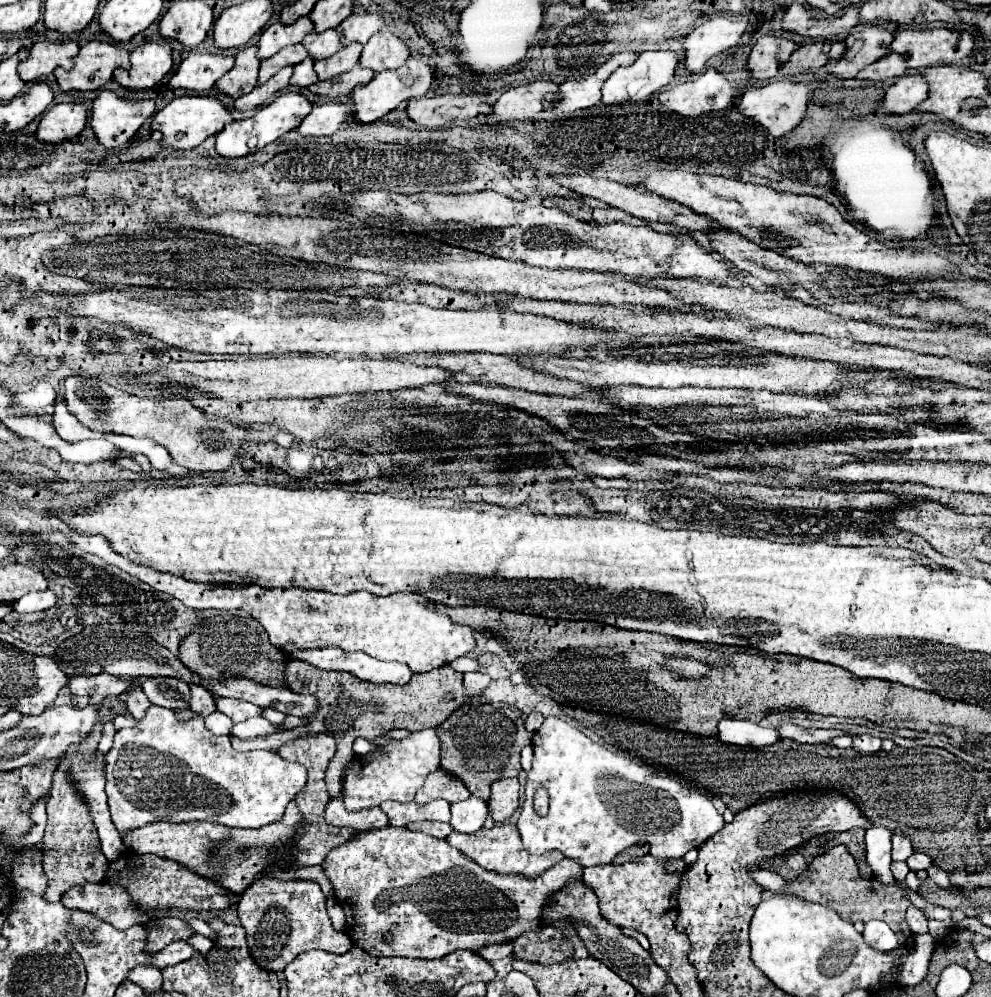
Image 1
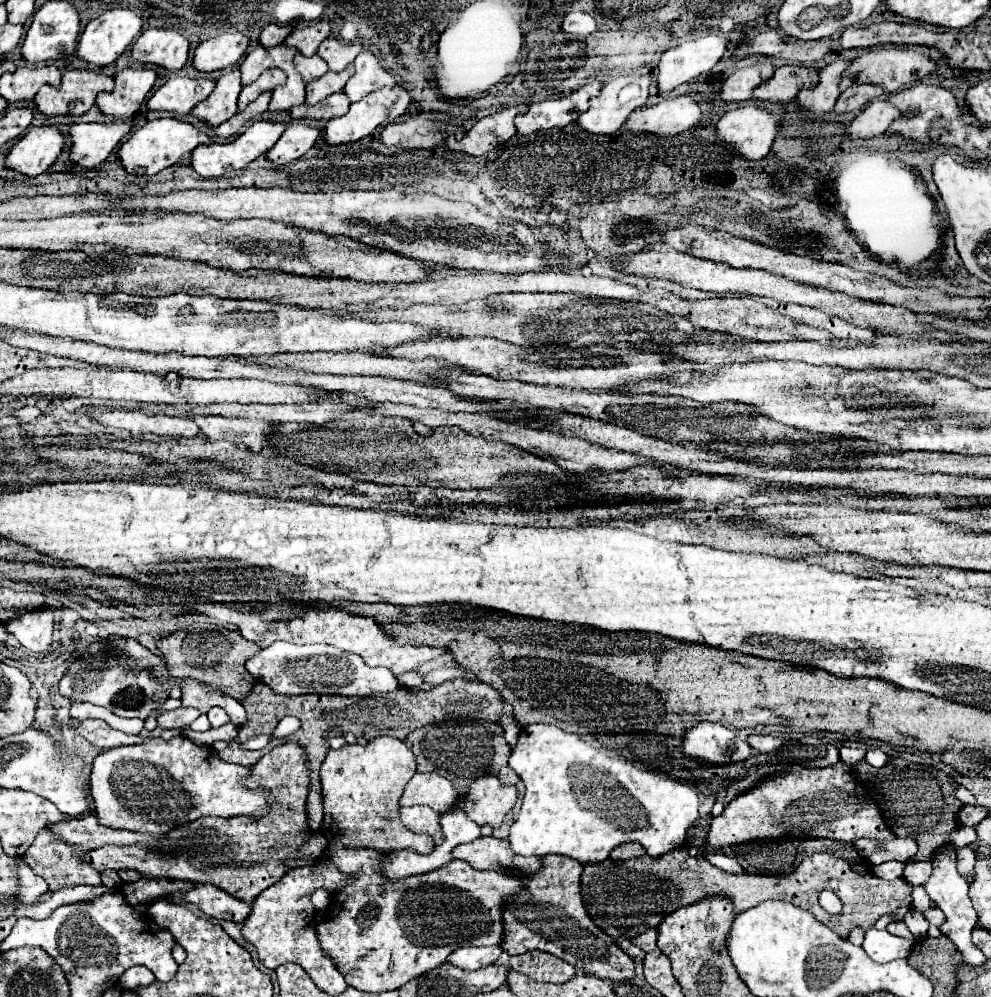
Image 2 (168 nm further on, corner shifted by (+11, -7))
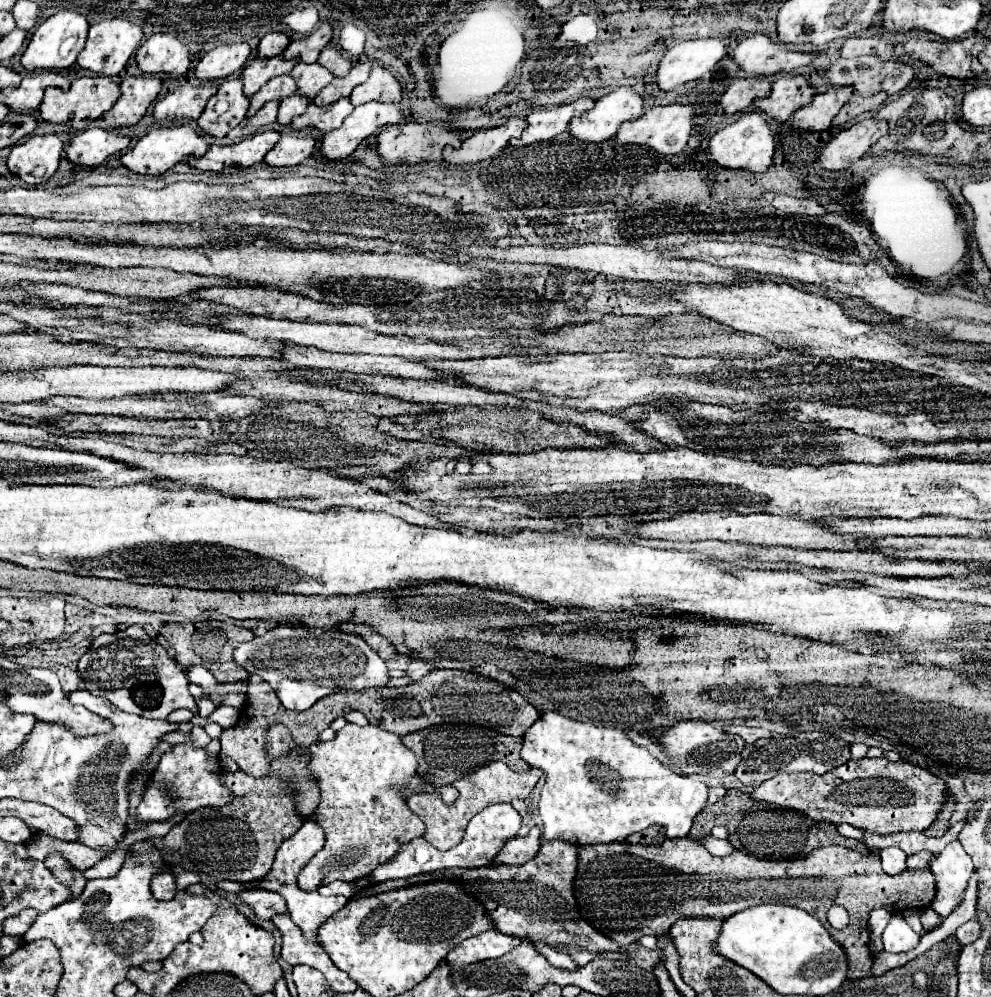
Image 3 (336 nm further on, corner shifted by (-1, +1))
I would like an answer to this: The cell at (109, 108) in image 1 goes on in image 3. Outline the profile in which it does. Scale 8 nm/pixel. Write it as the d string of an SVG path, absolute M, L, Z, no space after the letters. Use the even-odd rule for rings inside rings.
M90 127L82 133L76 133L66 149L66 159L80 167L98 167L110 155L126 151L130 137L120 137L112 129Z

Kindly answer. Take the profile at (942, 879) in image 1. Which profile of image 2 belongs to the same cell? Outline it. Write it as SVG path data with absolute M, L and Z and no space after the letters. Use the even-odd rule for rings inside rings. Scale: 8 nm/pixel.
M910 861L904 869L904 879L910 885L922 885L930 879L932 863L930 861Z

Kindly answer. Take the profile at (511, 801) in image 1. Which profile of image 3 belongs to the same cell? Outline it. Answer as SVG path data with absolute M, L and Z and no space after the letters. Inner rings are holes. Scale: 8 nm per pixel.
M492 761L488 765L484 765L482 769L470 773L470 775L464 775L462 779L454 781L454 787L460 791L460 797L458 801L448 807L442 803L440 795L436 791L432 793L420 793L420 795L412 795L408 799L408 807L424 821L426 825L426 831L424 831L424 839L434 845L436 849L452 849L456 847L460 841L462 841L462 835L468 827L468 821L480 813L484 807L488 805L494 805L494 803L510 803L514 797L518 799L526 799L530 795L530 791L534 789L534 785L538 783L538 779L542 777L542 769L536 769L536 767L530 767L528 771L522 771L522 773L516 773L512 771L506 763L500 763L500 761Z

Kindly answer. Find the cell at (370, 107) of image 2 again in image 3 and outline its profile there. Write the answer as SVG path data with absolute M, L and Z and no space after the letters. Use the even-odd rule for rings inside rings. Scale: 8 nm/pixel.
M364 103L354 107L340 129L324 135L320 153L328 161L346 159L368 135L380 133L382 127L400 123L400 119L400 103Z

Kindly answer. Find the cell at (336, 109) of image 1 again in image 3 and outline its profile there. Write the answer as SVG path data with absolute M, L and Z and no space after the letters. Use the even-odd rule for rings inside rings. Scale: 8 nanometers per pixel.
M290 127L280 137L276 147L268 151L264 157L264 163L270 167L294 167L306 161L314 151L314 139L310 135L302 135L298 131L292 131Z

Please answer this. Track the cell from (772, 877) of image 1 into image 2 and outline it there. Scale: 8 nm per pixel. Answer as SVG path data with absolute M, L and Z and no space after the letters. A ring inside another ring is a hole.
M724 853L708 855L706 859L708 859L714 867L718 867L718 869L722 869L722 871L726 871L726 873L742 873L742 865L740 865L736 859L724 855Z

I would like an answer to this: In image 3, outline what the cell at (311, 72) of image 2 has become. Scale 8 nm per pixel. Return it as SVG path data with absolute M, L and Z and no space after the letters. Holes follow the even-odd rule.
M298 63L292 73L298 85L298 95L314 101L314 97L326 87L326 83L330 83L334 79L334 75L328 75L328 71L324 71L324 67L320 67L318 63Z

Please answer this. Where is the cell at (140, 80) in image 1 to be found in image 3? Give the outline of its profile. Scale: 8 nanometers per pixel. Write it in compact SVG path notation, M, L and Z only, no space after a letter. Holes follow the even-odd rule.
M126 77L120 83L120 99L108 115L102 115L102 119L110 129L138 125L160 89L162 81L158 77Z

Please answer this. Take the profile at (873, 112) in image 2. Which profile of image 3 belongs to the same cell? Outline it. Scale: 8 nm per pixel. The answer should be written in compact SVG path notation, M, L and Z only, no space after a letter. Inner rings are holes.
M864 119L854 123L852 127L840 131L832 137L824 149L820 151L820 165L826 171L842 171L848 169L854 161L858 161L882 135L888 133L888 123Z

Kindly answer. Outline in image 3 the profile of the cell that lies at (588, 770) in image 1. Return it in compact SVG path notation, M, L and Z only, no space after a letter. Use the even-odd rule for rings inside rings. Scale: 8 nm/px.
M544 713L538 721L524 733L522 759L540 767L546 775L538 813L544 821L542 839L562 839L574 845L596 845L596 843L614 843L626 841L628 835L636 831L644 831L650 825L662 825L668 837L686 837L694 817L706 805L708 787L692 775L678 775L662 765L656 757L650 755L646 747L630 741L626 731L614 727L598 727L592 723L574 721L562 717L560 713Z

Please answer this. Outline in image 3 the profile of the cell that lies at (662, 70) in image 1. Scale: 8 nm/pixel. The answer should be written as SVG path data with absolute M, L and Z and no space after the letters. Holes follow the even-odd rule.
M616 87L606 97L598 99L582 117L572 119L568 131L580 141L602 143L614 135L620 123L638 119L642 115L642 107L642 97L630 87Z

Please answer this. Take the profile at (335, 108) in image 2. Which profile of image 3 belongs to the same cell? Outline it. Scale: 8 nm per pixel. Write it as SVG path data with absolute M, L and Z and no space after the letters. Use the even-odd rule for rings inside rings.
M340 99L328 107L316 107L314 103L310 103L304 115L292 119L290 127L296 131L318 129L322 133L330 133L342 125L342 121L348 113L352 113L352 109L354 105L350 103L350 99Z

